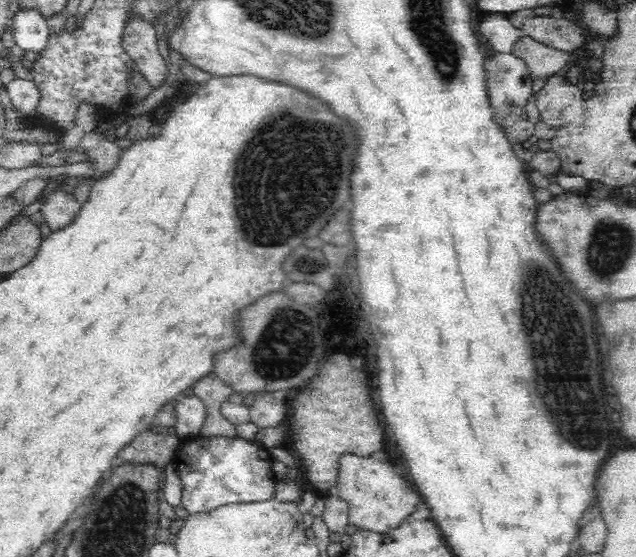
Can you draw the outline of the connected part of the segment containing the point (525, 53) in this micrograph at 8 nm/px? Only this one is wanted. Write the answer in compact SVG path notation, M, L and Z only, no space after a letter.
M522 36L511 51L523 59L533 79L557 74L569 60L569 53L544 45L530 36Z

